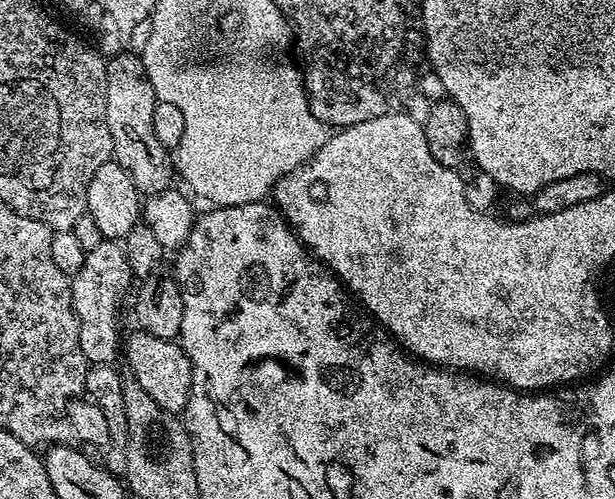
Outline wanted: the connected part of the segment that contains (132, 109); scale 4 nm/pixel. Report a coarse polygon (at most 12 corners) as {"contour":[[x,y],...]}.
{"contour":[[138,54],[107,59],[113,159],[140,196],[177,175]]}

